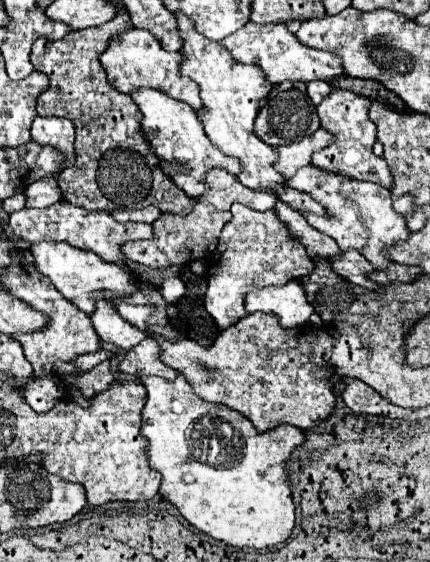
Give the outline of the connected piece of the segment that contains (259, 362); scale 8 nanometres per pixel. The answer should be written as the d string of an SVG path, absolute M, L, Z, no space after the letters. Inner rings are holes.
M103 291L107 297L105 301L113 303L117 307L117 313L129 321L131 325L135 325L137 329L147 331L149 337L153 337L155 341L159 341L161 347L161 361L165 365L169 365L171 369L177 369L185 375L187 383L193 387L193 391L203 397L205 401L213 401L213 403L221 403L227 405L235 411L239 411L241 415L245 415L247 419L253 421L253 425L259 431L269 431L281 423L299 427L299 429L309 429L315 427L319 421L323 421L327 415L331 415L333 407L335 407L335 395L333 395L333 371L331 365L323 361L323 345L319 343L319 335L323 333L321 329L311 329L311 333L307 333L307 329L303 327L295 327L295 329L283 329L279 327L277 319L271 313L251 313L247 317L243 317L239 323L231 325L229 329L225 329L211 347L203 347L197 341L187 341L187 339L167 339L159 333L153 333L149 329L149 317L151 313L155 313L155 305L129 305L125 301L123 293L115 293L115 291ZM303 335L311 335L311 349L307 345L307 349L303 347ZM303 355L309 355L307 363L301 363Z

